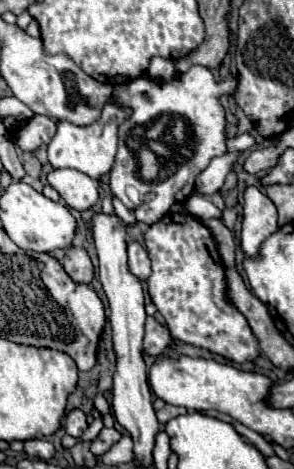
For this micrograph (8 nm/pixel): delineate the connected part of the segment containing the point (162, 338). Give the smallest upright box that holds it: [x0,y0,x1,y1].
[143,318,173,358]

